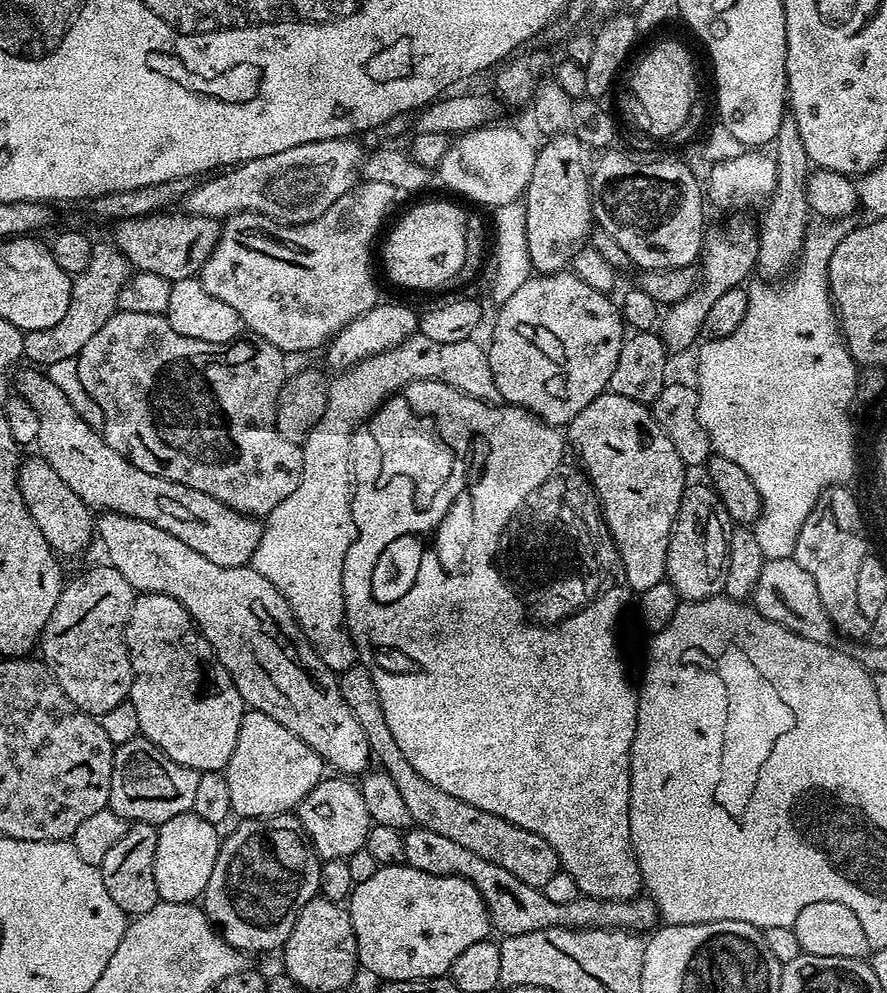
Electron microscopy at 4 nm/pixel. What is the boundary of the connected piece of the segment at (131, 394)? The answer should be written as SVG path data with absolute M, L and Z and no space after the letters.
M117 310L108 319L106 326L102 326L102 330L98 330L98 334L94 334L94 338L86 342L86 346L82 346L76 362L82 386L86 388L87 394L92 395L95 402L102 406L105 414L104 440L114 450L118 450L118 454L127 456L128 461L138 466L138 470L146 470L146 474L154 474L158 478L178 482L187 488L202 490L202 494L210 494L210 498L218 498L218 502L230 506L236 512L267 518L274 510L274 506L278 506L278 502L283 502L285 498L290 498L290 494L294 494L294 490L298 487L298 482L302 482L304 449L300 444L282 438L276 425L276 407L286 379L286 371L284 372L286 353L278 350L274 342L266 342L266 338L261 336L244 339L237 338L231 340L229 344L198 342L198 338L186 338L186 334L178 334L178 330L170 326L167 315L130 314Z

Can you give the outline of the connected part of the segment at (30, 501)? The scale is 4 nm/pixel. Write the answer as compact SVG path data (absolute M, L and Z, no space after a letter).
M33 454L29 460L28 457L21 459L18 486L22 490L22 500L26 502L26 510L30 514L30 518L34 518L34 526L38 526L38 530L42 530L42 538L46 538L46 542L51 546L53 552L61 557L76 556L91 540L94 540L93 509L84 504L82 498L78 498L78 494L74 494L74 490L70 490L70 486L66 486L66 482L62 482L62 478L58 478L54 466L50 466L50 462L46 462L43 456Z

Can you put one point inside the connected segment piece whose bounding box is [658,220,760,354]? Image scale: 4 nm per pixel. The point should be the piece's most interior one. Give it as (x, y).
(728, 255)

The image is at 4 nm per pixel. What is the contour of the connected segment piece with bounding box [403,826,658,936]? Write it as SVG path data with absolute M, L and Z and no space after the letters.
M412 826L403 833L403 837L404 857L408 865L431 876L461 876L471 882L488 908L491 927L495 931L497 928L504 936L530 934L543 928L623 928L644 934L657 927L656 901L647 895L633 896L631 900L581 898L566 906L558 906L558 902L550 902L550 898L546 898L543 890L526 886L526 882L514 878L510 870L502 870L502 866L494 866L494 862L478 858L478 854L450 842L450 838L434 834L434 830Z

